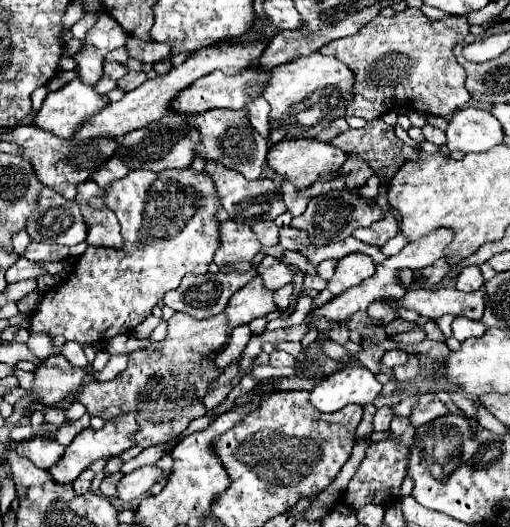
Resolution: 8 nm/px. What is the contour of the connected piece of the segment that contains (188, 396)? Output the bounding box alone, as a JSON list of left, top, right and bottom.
[76,275,276,447]

